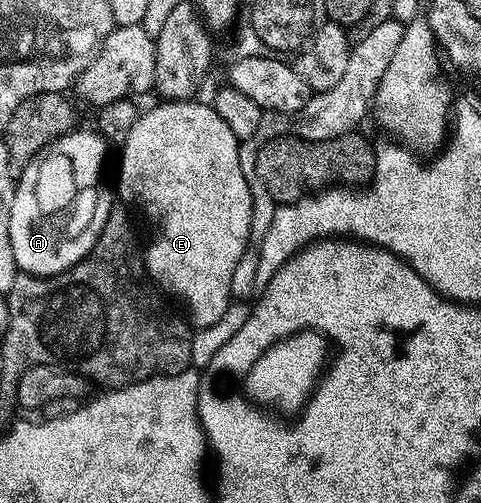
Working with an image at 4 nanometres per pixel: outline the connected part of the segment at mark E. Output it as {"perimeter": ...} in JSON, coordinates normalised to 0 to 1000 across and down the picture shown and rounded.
{"perimeter":[[[405,195],[333,201],[326,213],[289,223],[247,294],[249,342],[241,348],[239,378],[245,388],[249,378],[260,406],[293,412],[301,431],[324,449],[316,485],[310,491],[306,485],[297,501],[306,553],[335,581],[368,586],[391,608],[389,632],[397,648],[414,654],[445,646],[445,638],[470,622],[482,594],[478,551],[520,471],[522,384],[497,326],[501,278],[493,276],[439,203],[407,203]]]}

